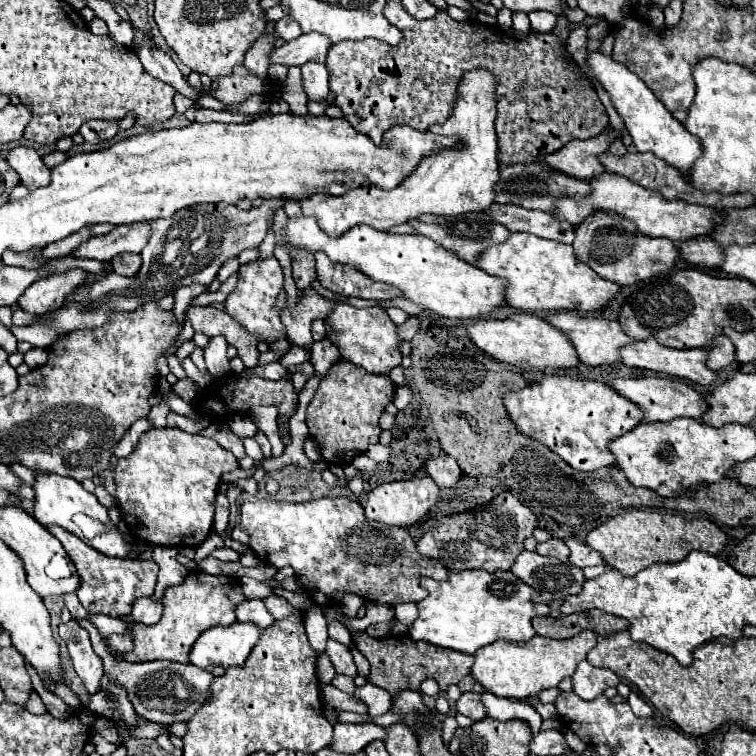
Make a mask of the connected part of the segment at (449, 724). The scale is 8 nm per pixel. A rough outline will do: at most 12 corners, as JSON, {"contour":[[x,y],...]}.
{"contour":[[446,717],[442,725],[444,745],[450,743],[458,723],[454,717]]}

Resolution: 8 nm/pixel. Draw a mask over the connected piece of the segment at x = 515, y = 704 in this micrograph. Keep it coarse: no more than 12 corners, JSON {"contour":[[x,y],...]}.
{"contour":[[488,691],[482,703],[498,721],[522,719],[532,733],[542,717],[526,701],[500,699]]}

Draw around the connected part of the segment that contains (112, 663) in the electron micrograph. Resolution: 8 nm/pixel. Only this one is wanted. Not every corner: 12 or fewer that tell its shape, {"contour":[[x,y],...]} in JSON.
{"contour":[[89,633],[108,677],[136,713],[172,725],[210,699],[214,675],[174,661],[128,663]]}

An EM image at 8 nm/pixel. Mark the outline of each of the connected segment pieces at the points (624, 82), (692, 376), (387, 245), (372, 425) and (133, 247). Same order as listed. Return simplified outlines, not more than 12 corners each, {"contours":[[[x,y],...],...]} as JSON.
{"contours":[[[598,51],[588,65],[636,149],[688,177],[694,137],[626,65]],[[646,339],[622,347],[622,363],[698,385],[716,381],[706,349]],[[288,219],[286,245],[354,265],[448,319],[506,305],[504,279],[422,235]],[[344,359],[308,405],[324,461],[346,467],[378,443],[394,399],[386,375]],[[150,223],[120,225],[90,237],[74,257],[110,261],[140,253],[150,239]]]}

